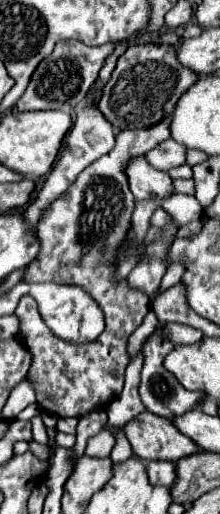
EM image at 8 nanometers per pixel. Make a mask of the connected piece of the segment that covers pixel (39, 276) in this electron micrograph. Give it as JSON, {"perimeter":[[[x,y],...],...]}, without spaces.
{"perimeter":[[[162,119],[150,129],[120,131],[112,151],[96,159],[78,179],[60,195],[38,223],[38,239],[42,251],[38,259],[30,263],[24,281],[26,283],[72,283],[88,291],[104,311],[106,327],[94,343],[66,343],[58,339],[50,327],[42,325],[38,315],[38,303],[26,295],[20,299],[16,315],[20,317],[20,331],[24,345],[32,353],[32,367],[28,377],[34,383],[40,409],[48,409],[58,417],[82,417],[96,409],[106,409],[114,401],[124,385],[124,371],[128,365],[126,343],[130,333],[142,323],[148,313],[148,295],[128,287],[126,281],[114,285],[116,273],[116,247],[126,239],[130,231],[130,217],[134,211],[134,195],[128,189],[124,165],[134,155],[146,155],[160,141],[170,137],[170,119]]]}

